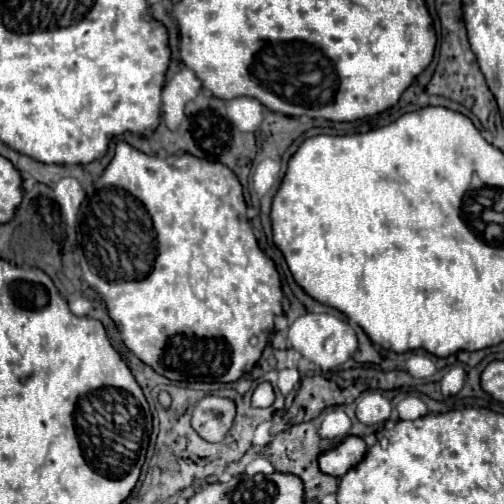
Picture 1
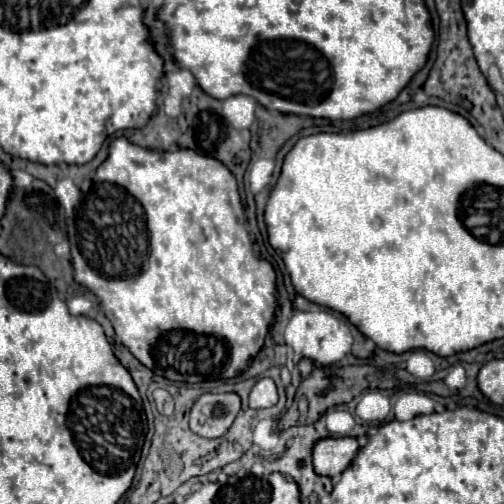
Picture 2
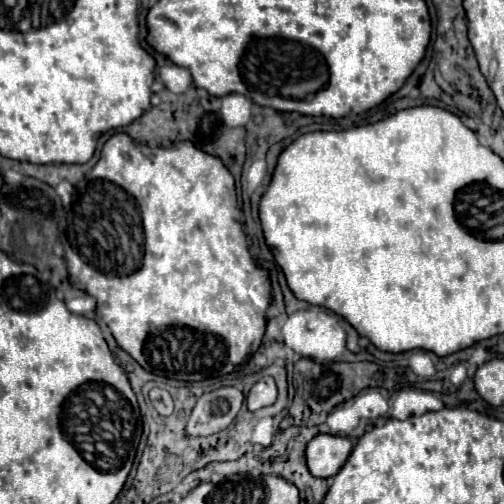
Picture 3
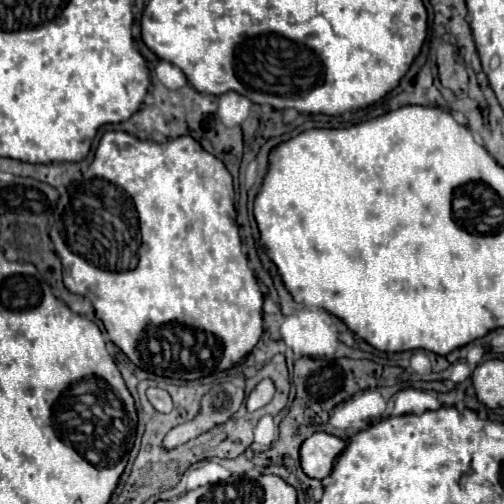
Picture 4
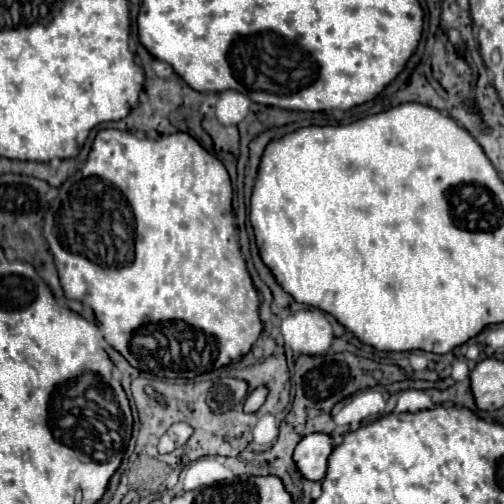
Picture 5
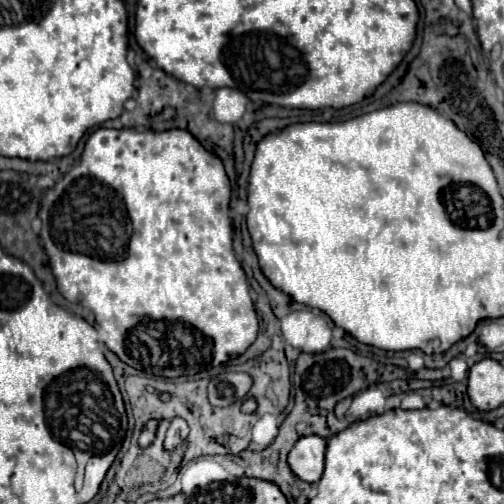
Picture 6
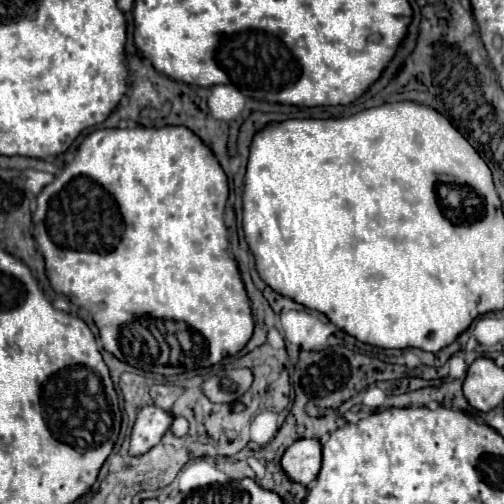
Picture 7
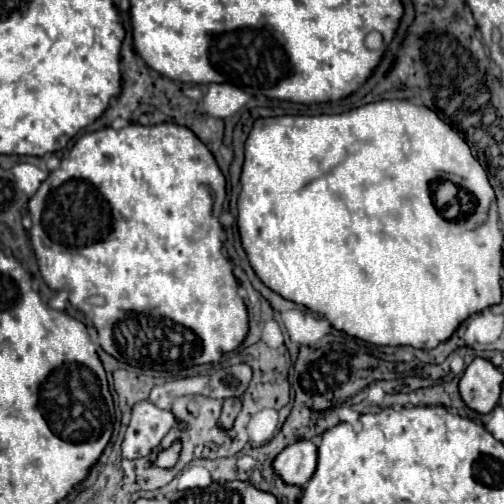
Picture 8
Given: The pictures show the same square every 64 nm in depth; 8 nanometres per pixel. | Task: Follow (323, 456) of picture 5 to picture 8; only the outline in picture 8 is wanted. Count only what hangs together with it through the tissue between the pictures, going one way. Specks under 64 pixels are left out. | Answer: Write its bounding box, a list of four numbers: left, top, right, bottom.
[274,440,318,486]

